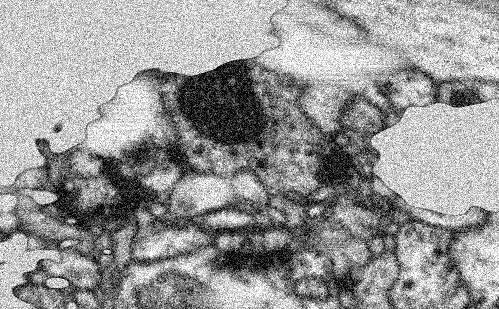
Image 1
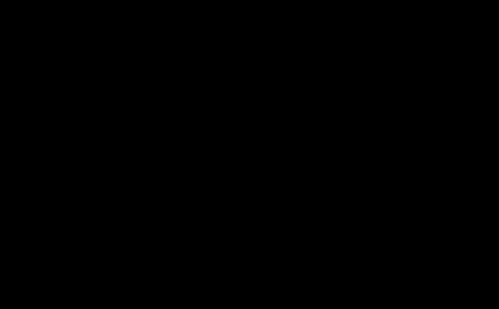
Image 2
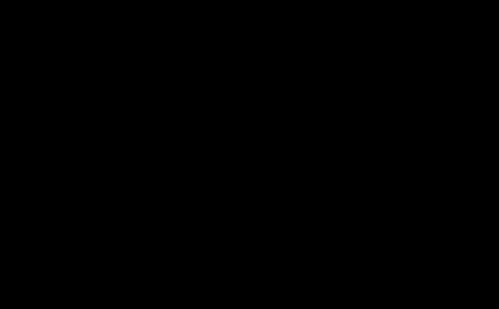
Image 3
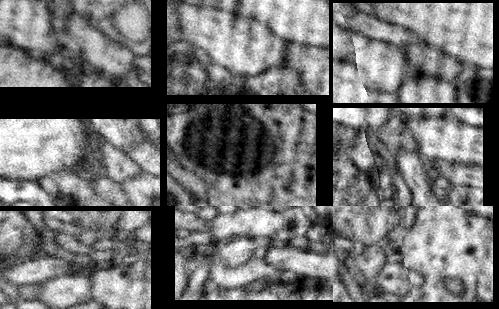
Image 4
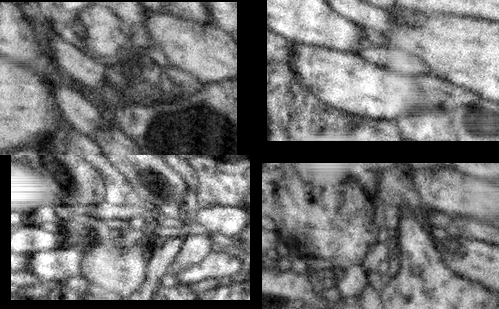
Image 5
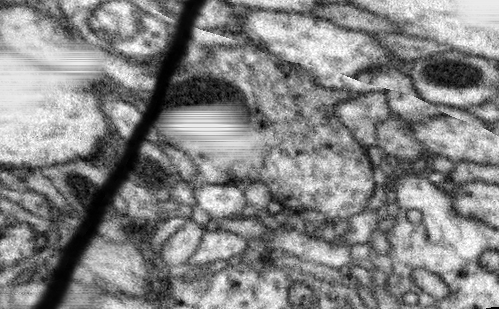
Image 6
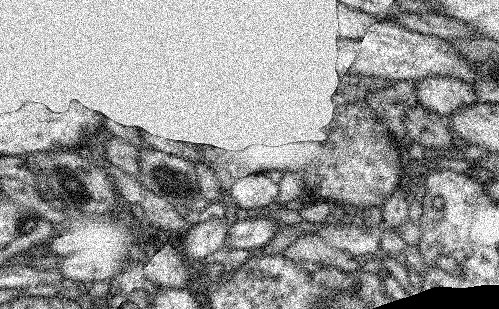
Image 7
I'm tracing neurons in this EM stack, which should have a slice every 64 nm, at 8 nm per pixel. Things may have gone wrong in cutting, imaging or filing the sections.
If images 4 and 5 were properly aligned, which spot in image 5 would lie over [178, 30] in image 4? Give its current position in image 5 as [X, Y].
[137, 32]

